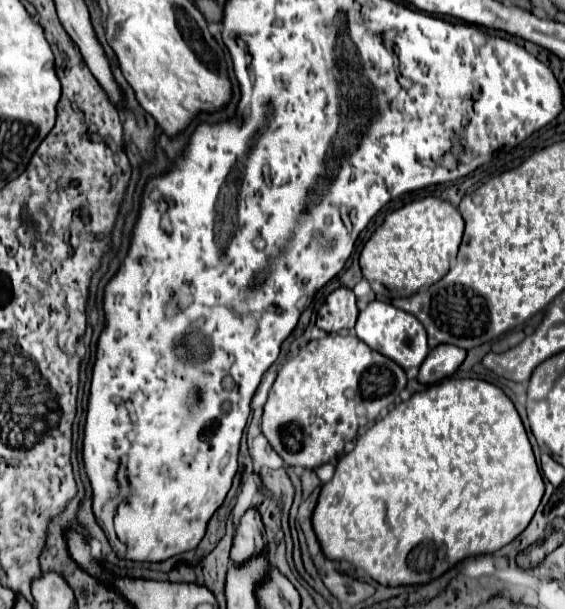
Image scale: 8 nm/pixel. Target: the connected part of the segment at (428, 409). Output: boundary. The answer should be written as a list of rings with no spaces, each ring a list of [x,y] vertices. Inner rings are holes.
[[[446,378],[422,392],[412,394],[408,402],[400,402],[394,406],[388,416],[378,420],[372,428],[368,428],[356,442],[354,450],[348,452],[344,458],[338,460],[334,476],[330,482],[326,482],[320,490],[318,504],[312,514],[312,526],[314,534],[320,542],[322,552],[326,552],[326,558],[334,562],[350,562],[354,568],[362,568],[372,580],[376,580],[382,586],[406,586],[406,584],[428,584],[442,574],[446,574],[450,568],[460,564],[468,556],[478,554],[492,554],[500,550],[502,546],[510,544],[518,534],[522,534],[532,520],[540,500],[544,496],[544,480],[538,470],[532,446],[528,442],[526,430],[522,426],[522,420],[510,402],[510,398],[494,384],[488,384],[484,380],[460,380],[460,378]]]

